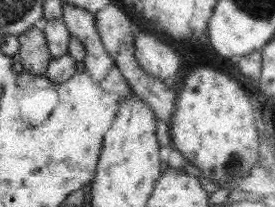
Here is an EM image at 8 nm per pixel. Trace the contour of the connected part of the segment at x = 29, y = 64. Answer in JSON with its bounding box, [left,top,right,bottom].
[16,25,51,76]

